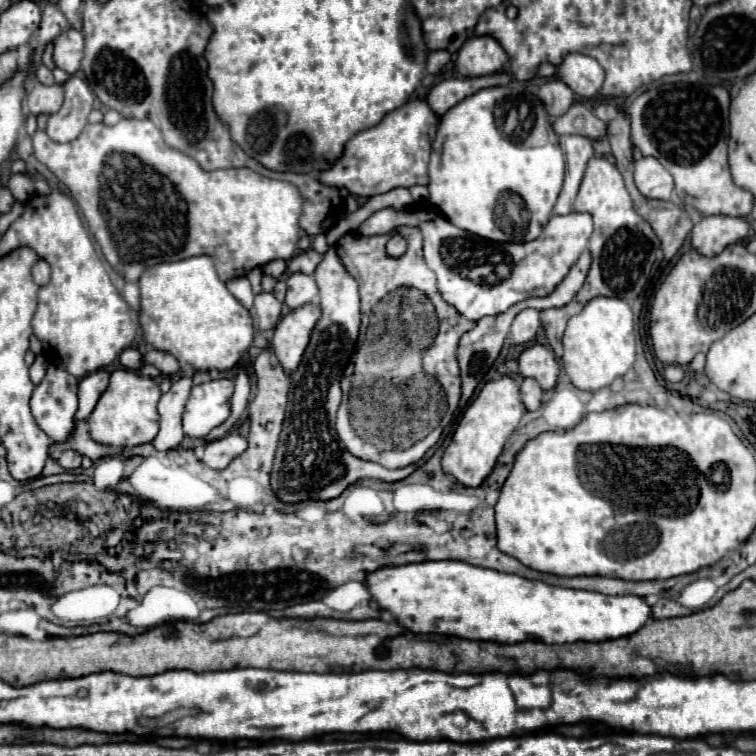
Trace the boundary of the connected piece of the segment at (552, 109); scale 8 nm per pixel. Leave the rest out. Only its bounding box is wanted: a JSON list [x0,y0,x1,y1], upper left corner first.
[538,80,574,118]

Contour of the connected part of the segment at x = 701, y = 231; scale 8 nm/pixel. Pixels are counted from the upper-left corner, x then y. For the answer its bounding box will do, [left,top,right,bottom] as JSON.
[692,216,750,256]

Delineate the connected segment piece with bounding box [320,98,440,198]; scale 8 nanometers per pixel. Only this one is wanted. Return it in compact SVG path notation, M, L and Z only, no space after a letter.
M426 98L408 100L404 106L388 112L380 124L358 132L344 146L344 156L328 170L322 172L320 182L336 188L346 188L356 196L376 196L394 188L410 188L414 184L428 184L428 156L430 144L438 128L438 114L430 108Z

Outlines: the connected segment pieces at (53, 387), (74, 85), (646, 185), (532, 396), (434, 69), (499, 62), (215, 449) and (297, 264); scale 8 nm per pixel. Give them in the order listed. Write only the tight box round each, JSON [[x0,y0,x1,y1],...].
[[30,366,78,442],[46,76,94,142],[634,156,674,200],[522,378,542,410],[426,52,450,74],[456,36,508,78],[202,432,248,470],[286,250,322,276]]

